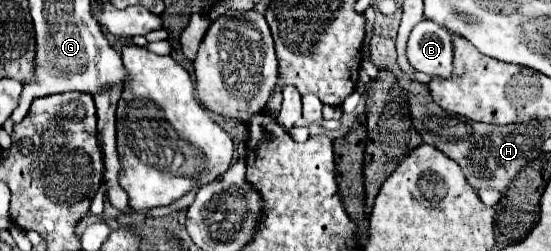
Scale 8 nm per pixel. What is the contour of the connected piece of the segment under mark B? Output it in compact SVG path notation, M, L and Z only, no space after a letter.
M422 20L414 26L408 38L408 60L410 64L428 76L452 78L454 76L454 48L446 28Z

